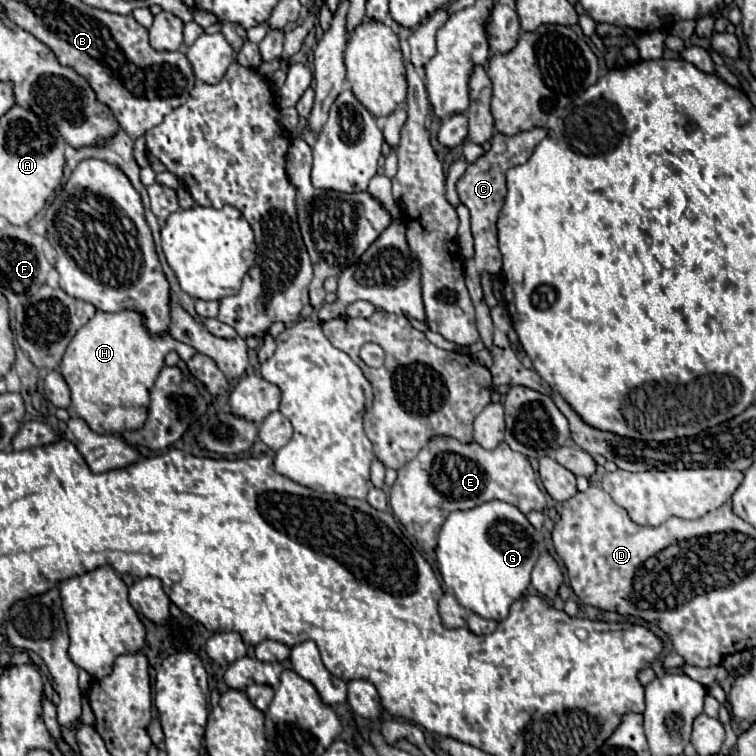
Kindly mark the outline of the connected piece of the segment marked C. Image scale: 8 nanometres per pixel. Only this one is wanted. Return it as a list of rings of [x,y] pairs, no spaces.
[[[535,128],[533,132],[521,132],[517,136],[505,136],[505,134],[497,132],[493,136],[493,140],[491,140],[491,150],[485,156],[481,156],[477,162],[469,164],[467,172],[457,182],[459,198],[461,198],[461,202],[471,212],[471,232],[473,232],[473,238],[475,238],[475,258],[467,260],[465,282],[467,282],[469,294],[471,294],[475,310],[477,310],[477,330],[479,330],[481,340],[483,340],[487,350],[493,348],[493,322],[491,322],[491,316],[489,316],[489,306],[483,302],[483,292],[481,292],[479,276],[481,276],[481,272],[488,272],[491,275],[497,275],[501,272],[502,256],[499,248],[497,248],[497,228],[495,228],[495,222],[497,222],[499,210],[501,210],[505,194],[507,194],[505,172],[509,168],[513,168],[513,166],[525,164],[531,158],[535,146],[545,136],[547,136],[545,128]]]

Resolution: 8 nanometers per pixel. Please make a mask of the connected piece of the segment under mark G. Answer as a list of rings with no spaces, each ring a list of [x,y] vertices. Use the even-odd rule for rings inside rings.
[[[491,500],[471,510],[451,512],[439,530],[439,542],[435,552],[437,552],[437,566],[441,578],[455,592],[459,604],[477,612],[479,616],[501,622],[509,614],[511,602],[517,600],[529,586],[529,576],[539,560],[541,548],[537,540],[537,530],[531,526],[527,516],[519,508],[503,500]]]

